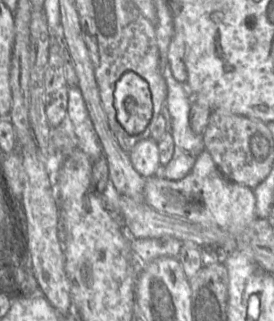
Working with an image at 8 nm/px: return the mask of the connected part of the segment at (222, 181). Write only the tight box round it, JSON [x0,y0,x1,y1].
[144,149,257,233]

